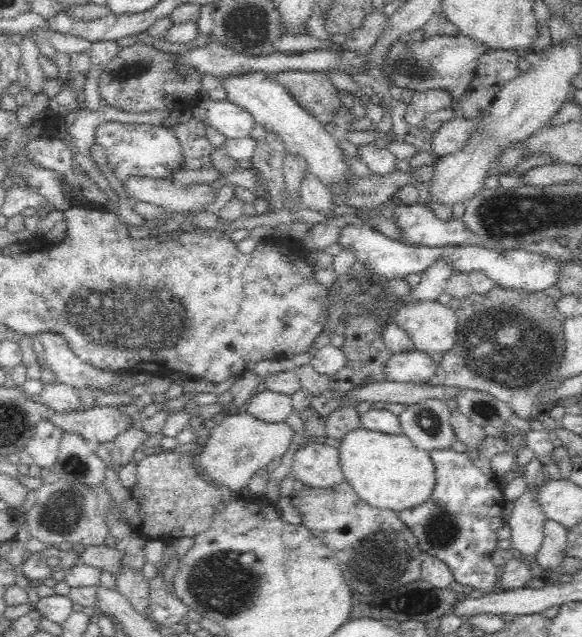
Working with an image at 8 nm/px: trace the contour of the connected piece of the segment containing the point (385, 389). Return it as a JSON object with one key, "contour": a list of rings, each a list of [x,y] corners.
{"contour":[[[378,382],[368,386],[354,388],[350,392],[350,399],[361,402],[398,403],[410,406],[434,398],[441,402],[458,398],[460,390],[457,387],[431,386],[426,383]]]}

